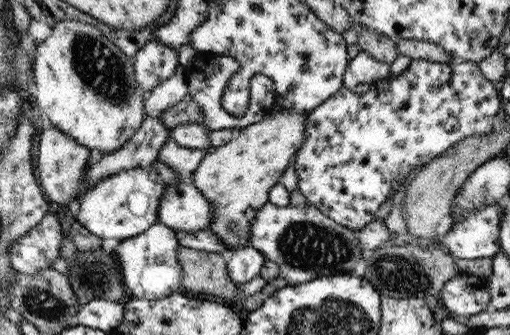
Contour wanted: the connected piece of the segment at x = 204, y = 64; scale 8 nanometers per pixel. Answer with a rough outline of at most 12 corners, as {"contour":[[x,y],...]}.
{"contour":[[198,52],[184,70],[187,94],[209,131],[255,124],[272,103],[248,103],[240,116],[220,104],[240,66],[235,59]]}

